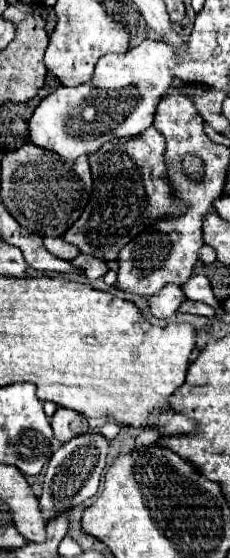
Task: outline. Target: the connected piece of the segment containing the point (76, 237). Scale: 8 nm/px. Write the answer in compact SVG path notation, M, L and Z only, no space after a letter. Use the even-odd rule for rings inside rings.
M155 128L127 140L111 140L89 156L93 172L93 192L81 218L63 234L65 242L75 244L83 254L101 260L117 260L119 250L133 240L145 226L161 216L175 216L181 204L171 196L163 164L165 140Z

